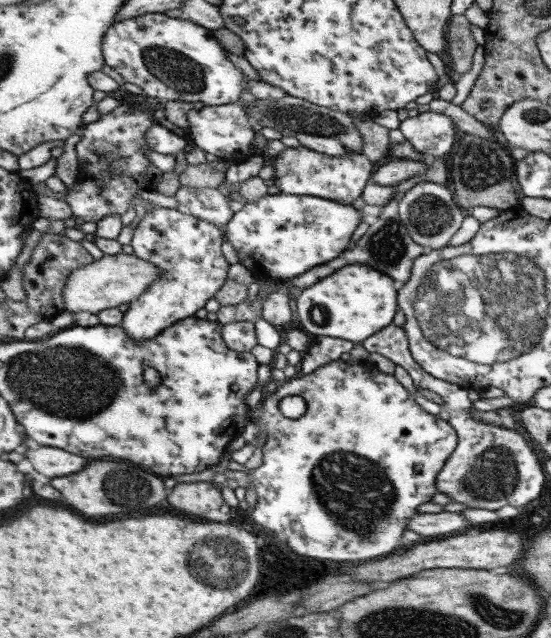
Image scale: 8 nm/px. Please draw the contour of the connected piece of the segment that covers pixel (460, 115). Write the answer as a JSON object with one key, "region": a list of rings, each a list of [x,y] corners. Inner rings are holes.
{"region":[[[433,97],[428,105],[430,110],[447,115],[455,125],[455,129],[459,129],[465,134],[478,136],[478,139],[492,140],[492,135],[486,129],[486,125],[468,115],[460,106],[438,99],[437,97]]]}

